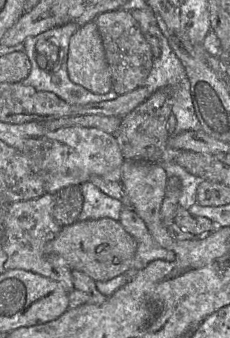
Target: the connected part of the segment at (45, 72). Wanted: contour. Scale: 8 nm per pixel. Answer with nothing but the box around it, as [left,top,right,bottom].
[21,22,118,105]

